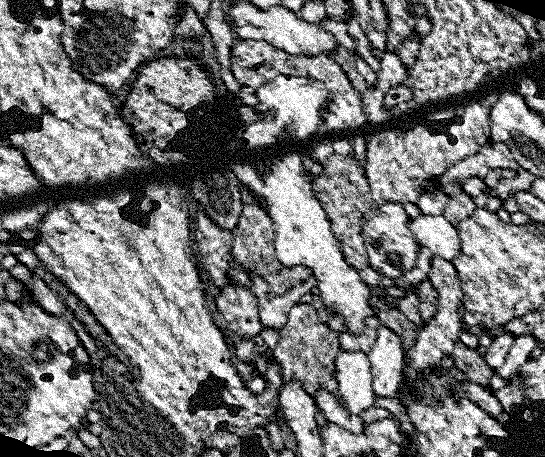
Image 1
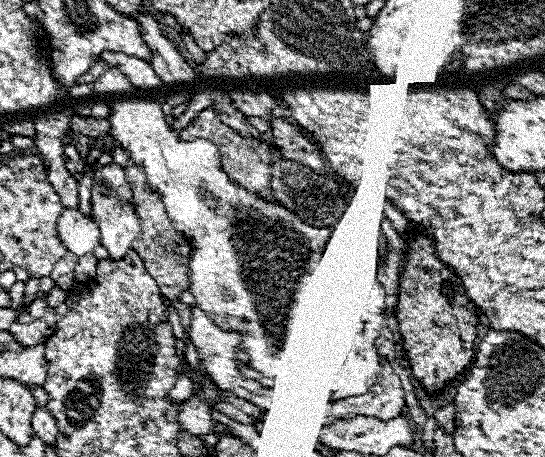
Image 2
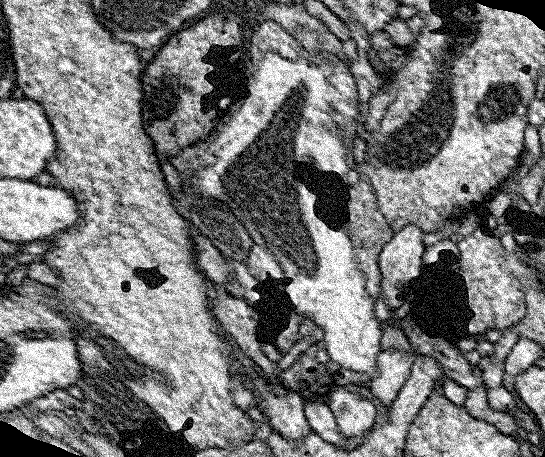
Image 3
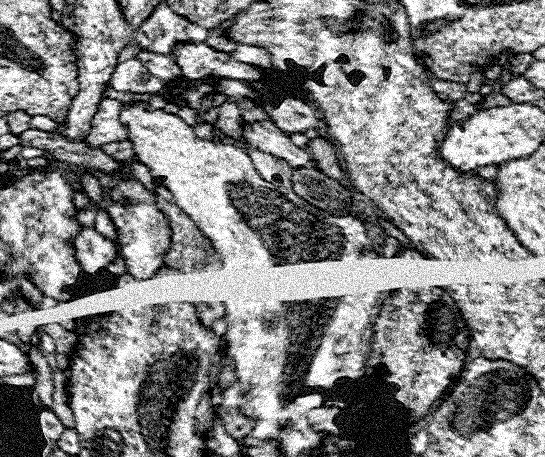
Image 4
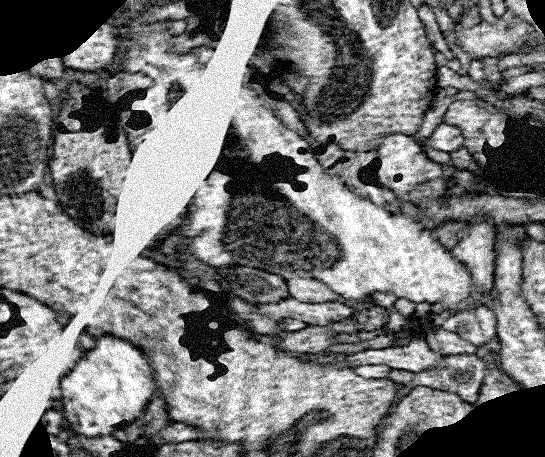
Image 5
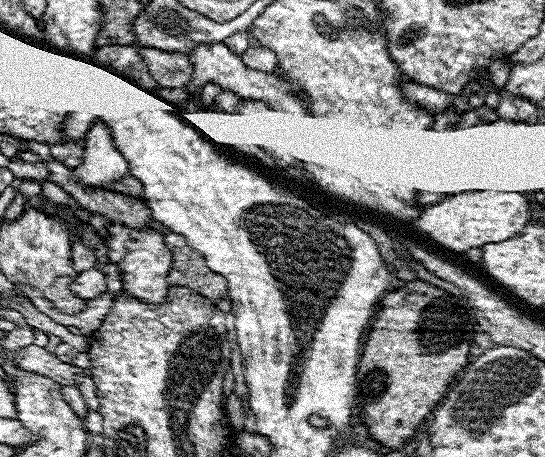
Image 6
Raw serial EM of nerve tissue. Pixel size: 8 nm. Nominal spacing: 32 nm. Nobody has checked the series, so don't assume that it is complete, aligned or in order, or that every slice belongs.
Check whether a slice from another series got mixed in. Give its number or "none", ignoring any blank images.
none

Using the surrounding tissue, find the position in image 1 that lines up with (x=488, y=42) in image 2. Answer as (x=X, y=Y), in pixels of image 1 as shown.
(x=6, y=351)

